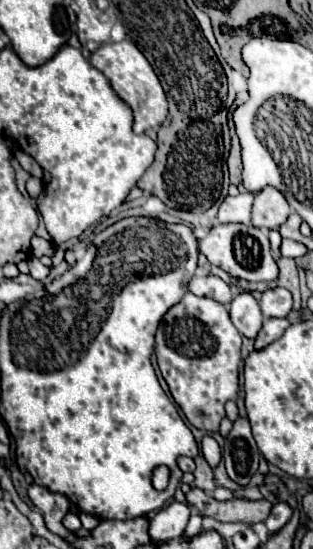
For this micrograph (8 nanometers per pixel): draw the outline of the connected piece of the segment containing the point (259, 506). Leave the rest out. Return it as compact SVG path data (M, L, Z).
M192 487L190 493L186 493L186 501L190 505L194 505L202 515L208 515L216 521L258 523L258 521L264 521L272 509L272 503L266 499L260 499L260 501L248 501L248 499L218 501L196 487Z

